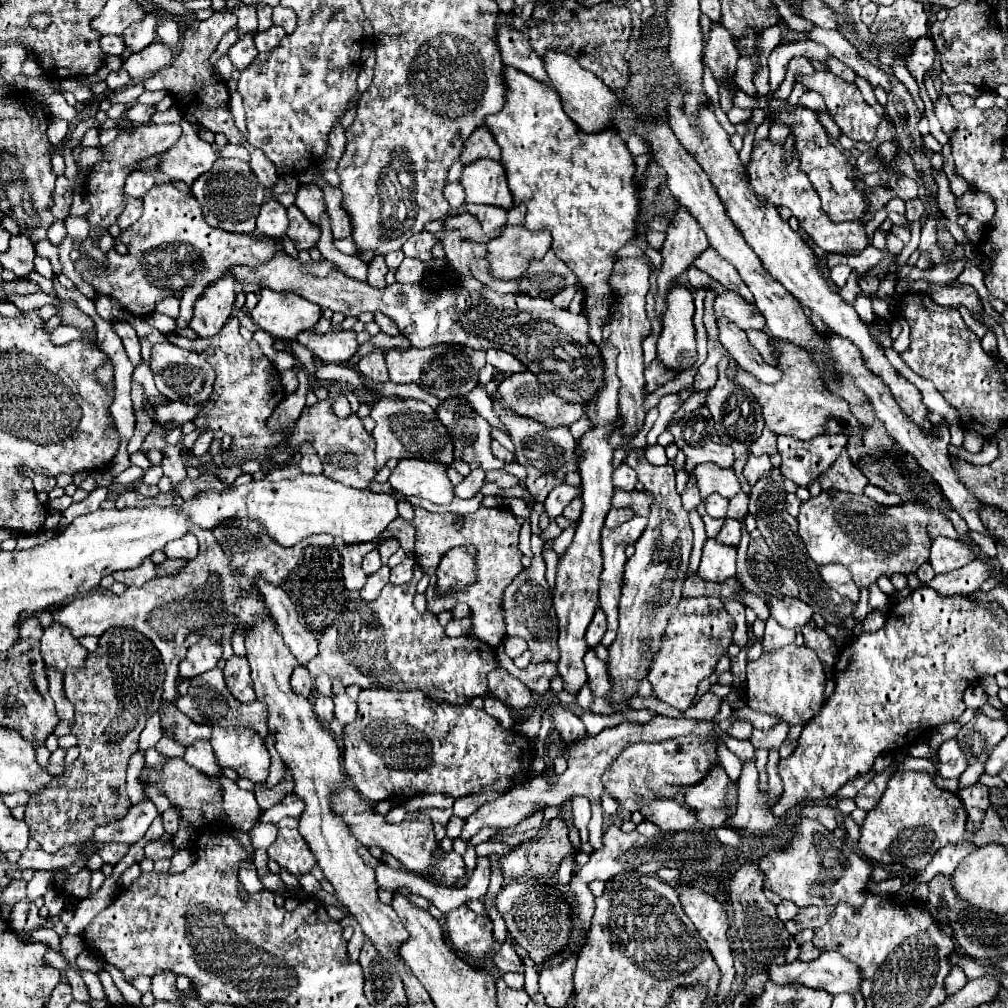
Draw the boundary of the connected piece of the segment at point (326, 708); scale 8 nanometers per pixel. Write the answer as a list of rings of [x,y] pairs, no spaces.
[[[316,695],[314,713],[318,715],[318,719],[324,727],[330,727],[330,723],[334,721],[334,703],[332,703],[332,699],[324,697],[324,695]]]

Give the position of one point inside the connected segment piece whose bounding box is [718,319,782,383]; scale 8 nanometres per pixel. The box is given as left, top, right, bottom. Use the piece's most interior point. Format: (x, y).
(734, 339)

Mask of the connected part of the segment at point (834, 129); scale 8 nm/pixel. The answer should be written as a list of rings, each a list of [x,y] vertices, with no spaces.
[[[818,113],[818,119],[820,119],[820,123],[824,125],[824,129],[828,131],[828,137],[830,137],[830,141],[832,141],[832,143],[834,143],[834,141],[838,141],[838,139],[842,137],[840,127],[830,119],[830,115],[826,115],[826,113]]]

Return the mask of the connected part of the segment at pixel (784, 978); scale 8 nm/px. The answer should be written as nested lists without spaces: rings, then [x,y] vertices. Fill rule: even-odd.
[[[826,951],[810,963],[796,959],[792,963],[784,963],[784,965],[770,965],[768,973],[770,973],[770,979],[776,983],[782,983],[782,985],[784,983],[802,983],[808,987],[824,989],[832,995],[856,993],[856,991],[860,991],[860,985],[862,985],[862,971],[858,971],[858,967],[854,967],[854,963],[850,963],[848,959],[838,955],[838,951]]]

